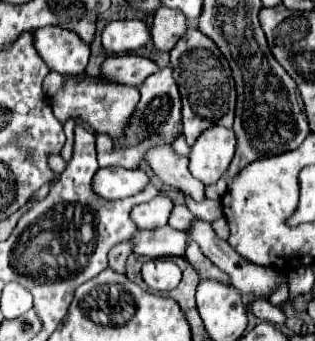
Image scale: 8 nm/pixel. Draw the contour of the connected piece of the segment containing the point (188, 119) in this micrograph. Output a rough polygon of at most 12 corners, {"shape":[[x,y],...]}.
{"shape":[[189,27],[171,49],[183,135],[233,125],[235,79],[213,39]]}

